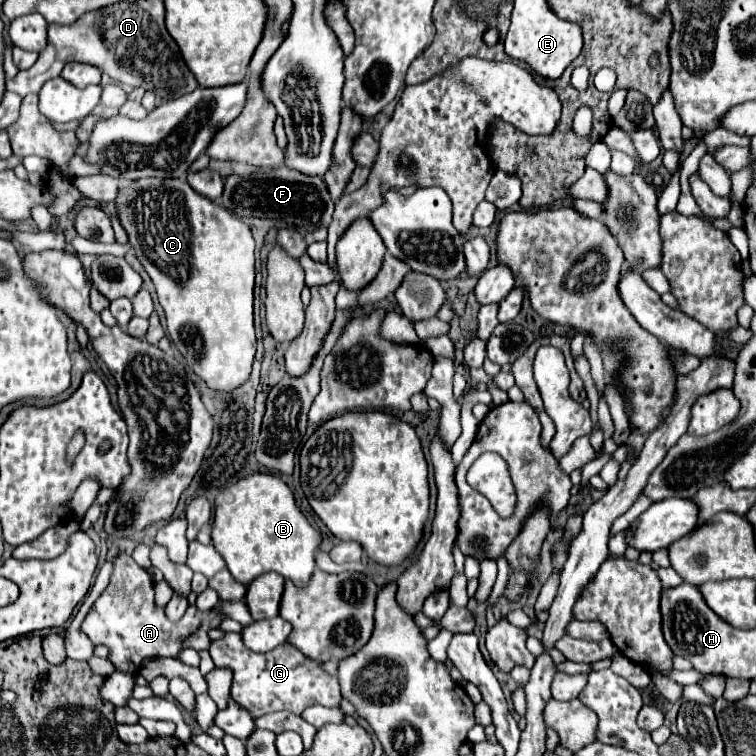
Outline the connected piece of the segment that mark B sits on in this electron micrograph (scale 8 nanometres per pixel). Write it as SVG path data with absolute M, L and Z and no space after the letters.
M253 473L217 495L211 537L229 573L243 585L269 571L291 579L299 587L307 585L315 569L315 551L323 541L321 533L309 525L295 505L287 483L269 473Z

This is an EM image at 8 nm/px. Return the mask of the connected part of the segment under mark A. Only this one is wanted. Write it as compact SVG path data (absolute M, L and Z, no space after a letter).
M119 553L115 557L115 571L107 589L93 603L81 623L81 631L93 641L93 645L107 645L111 649L111 663L117 671L135 673L145 657L173 657L179 659L183 649L205 651L211 645L207 631L211 629L211 611L199 611L189 605L179 621L169 621L165 609L157 609L153 597L153 581L145 569L141 569L131 555Z

